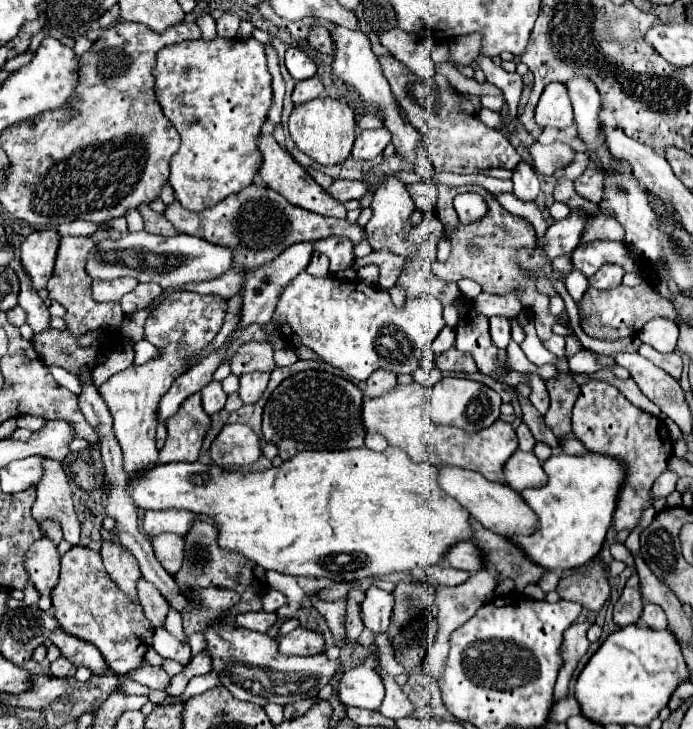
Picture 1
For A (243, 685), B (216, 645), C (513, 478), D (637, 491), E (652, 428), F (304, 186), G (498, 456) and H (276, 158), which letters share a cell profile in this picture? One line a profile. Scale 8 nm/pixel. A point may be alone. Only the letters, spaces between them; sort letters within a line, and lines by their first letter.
A B
C
D E
F H
G

